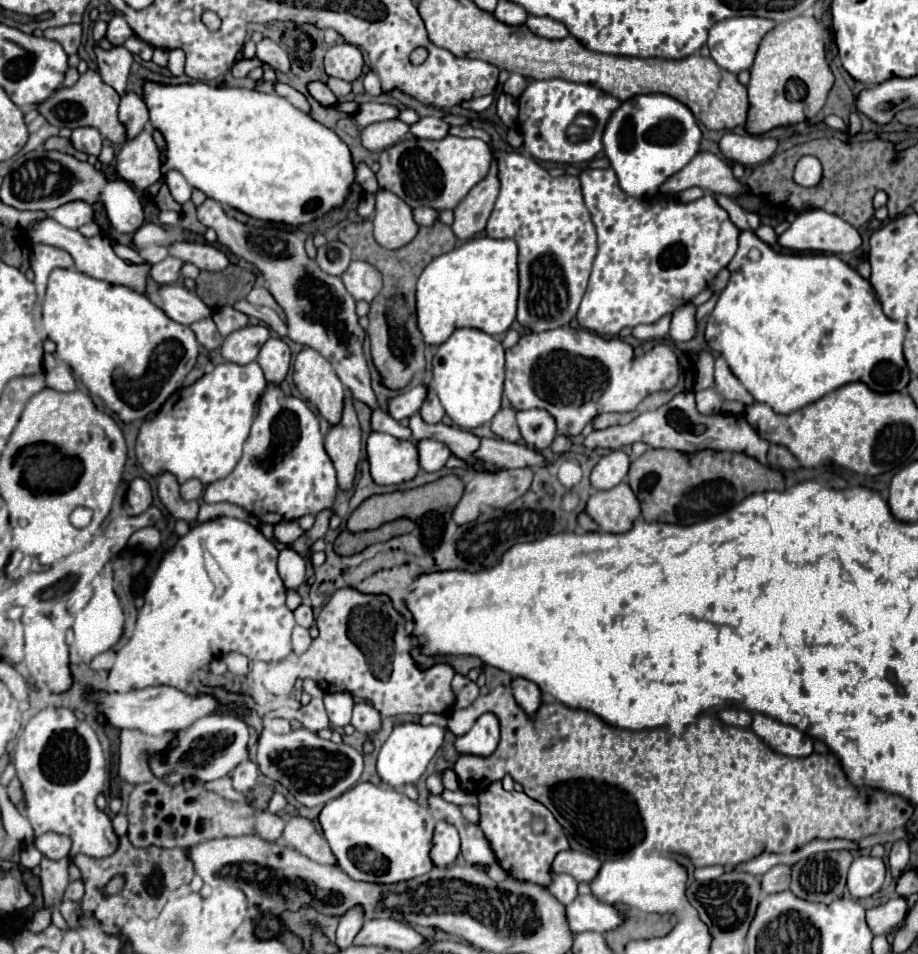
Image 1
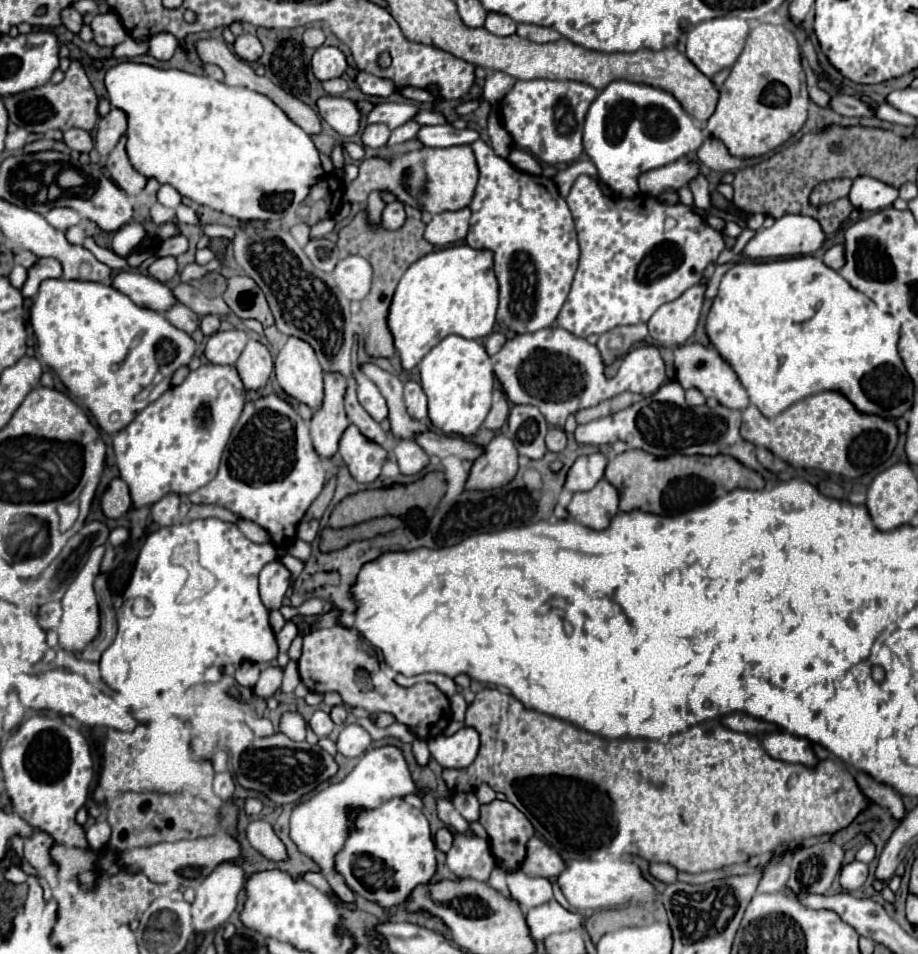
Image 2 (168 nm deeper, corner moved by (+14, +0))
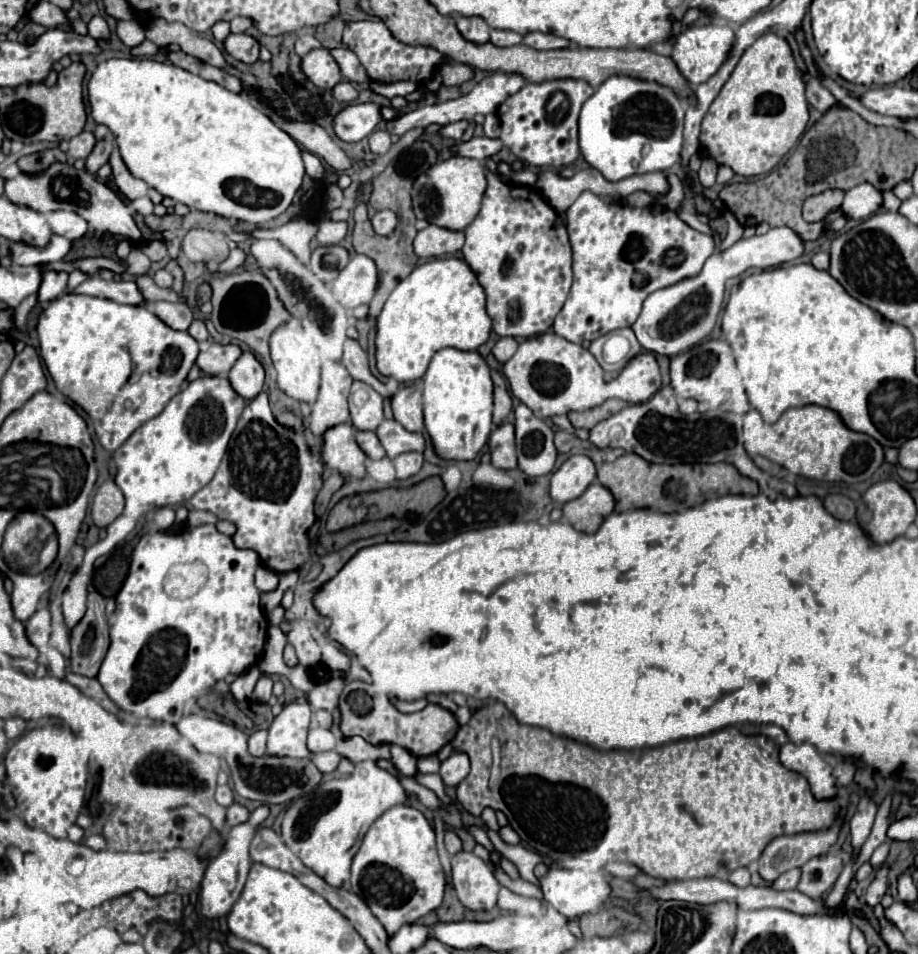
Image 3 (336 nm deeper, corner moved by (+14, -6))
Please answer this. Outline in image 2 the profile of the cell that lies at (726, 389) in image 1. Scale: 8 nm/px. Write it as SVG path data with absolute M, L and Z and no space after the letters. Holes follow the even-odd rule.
M698 343L692 345L680 345L674 349L674 367L676 367L676 379L684 389L696 387L704 397L714 397L720 405L728 409L746 409L748 407L748 395L742 389L736 373L718 357L718 351L712 347L702 347Z

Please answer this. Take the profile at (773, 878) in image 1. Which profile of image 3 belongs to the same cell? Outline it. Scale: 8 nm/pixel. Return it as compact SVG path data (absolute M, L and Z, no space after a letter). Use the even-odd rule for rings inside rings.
M790 869L790 871L782 873L782 875L774 881L772 889L776 889L776 891L796 889L796 885L798 885L798 881L800 881L800 875L802 875L802 871L800 871L800 869Z

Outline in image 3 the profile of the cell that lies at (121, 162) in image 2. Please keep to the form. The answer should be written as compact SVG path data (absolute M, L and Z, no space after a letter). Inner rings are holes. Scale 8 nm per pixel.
M118 149L112 151L110 155L110 165L112 165L112 175L114 175L114 183L120 189L120 193L124 193L128 199L138 199L142 195L148 193L148 185L142 179L136 179L134 175L130 175L128 167L122 163L122 157L118 153Z

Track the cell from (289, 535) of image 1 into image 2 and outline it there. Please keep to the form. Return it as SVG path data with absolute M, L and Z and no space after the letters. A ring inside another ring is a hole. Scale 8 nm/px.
M240 519L236 525L250 541L254 541L254 543L272 543L268 531L264 531L260 525L256 525L252 521L246 521L246 519Z

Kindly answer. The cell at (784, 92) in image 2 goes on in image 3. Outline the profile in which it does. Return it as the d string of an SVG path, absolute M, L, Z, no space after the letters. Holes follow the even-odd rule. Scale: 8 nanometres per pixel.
M766 33L744 51L730 79L712 101L702 121L700 147L718 165L730 167L736 175L764 175L772 171L800 139L808 115L804 81L794 63L790 45L784 37Z

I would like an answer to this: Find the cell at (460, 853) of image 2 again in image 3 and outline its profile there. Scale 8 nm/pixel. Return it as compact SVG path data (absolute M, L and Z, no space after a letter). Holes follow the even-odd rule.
M458 853L452 857L452 877L458 899L472 911L490 911L496 907L500 883L494 871L474 853Z

